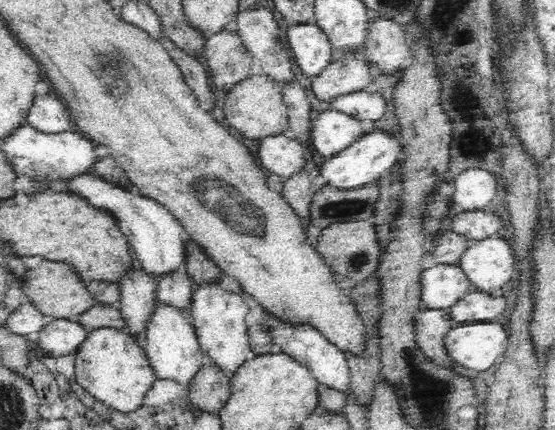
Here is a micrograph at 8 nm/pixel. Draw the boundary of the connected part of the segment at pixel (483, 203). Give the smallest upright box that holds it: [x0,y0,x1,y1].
[451,169,498,213]

